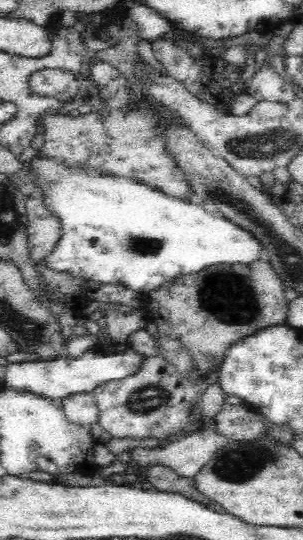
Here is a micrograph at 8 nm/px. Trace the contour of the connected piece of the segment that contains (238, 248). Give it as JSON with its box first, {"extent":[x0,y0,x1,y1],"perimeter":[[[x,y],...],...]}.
{"extent":[34,159,264,294],"perimeter":[[[35,159],[34,176],[42,184],[51,211],[62,220],[61,238],[42,260],[41,266],[47,270],[69,273],[95,283],[124,284],[143,294],[169,286],[181,276],[194,275],[211,266],[251,266],[263,259],[264,245],[251,231],[236,225],[225,215],[208,213],[199,201],[165,196],[163,192],[151,190],[145,184],[128,178],[66,168],[57,160]]]}

